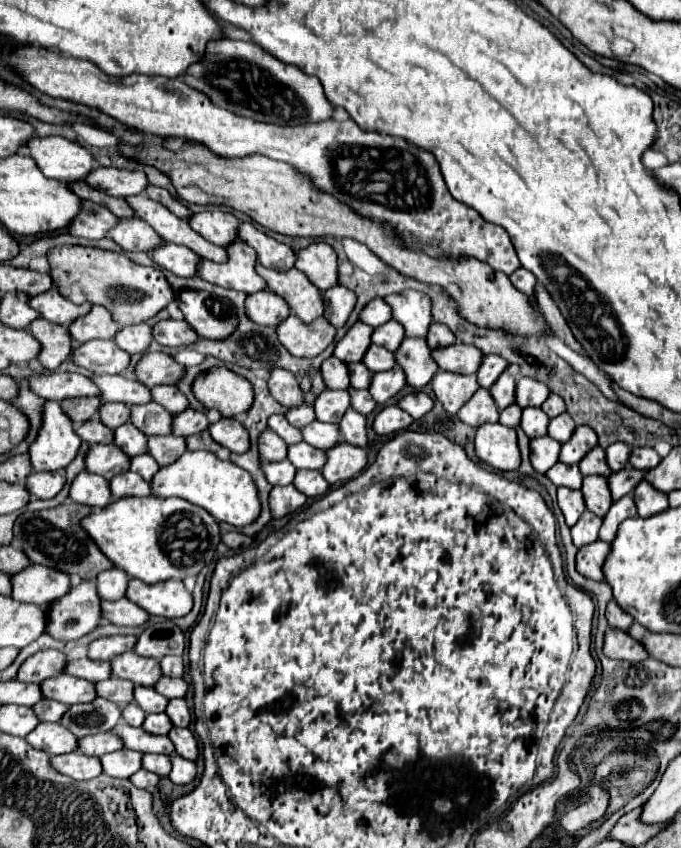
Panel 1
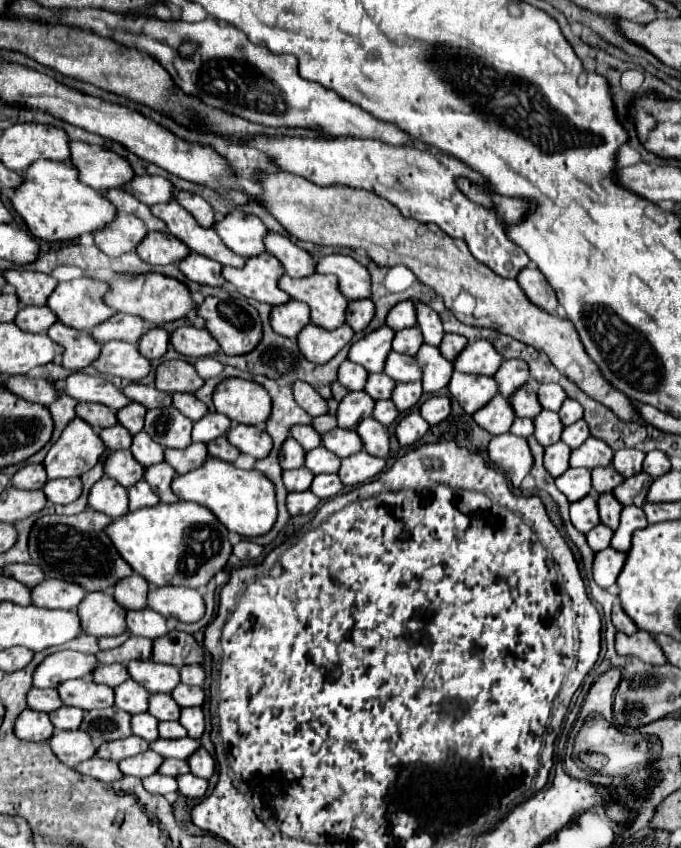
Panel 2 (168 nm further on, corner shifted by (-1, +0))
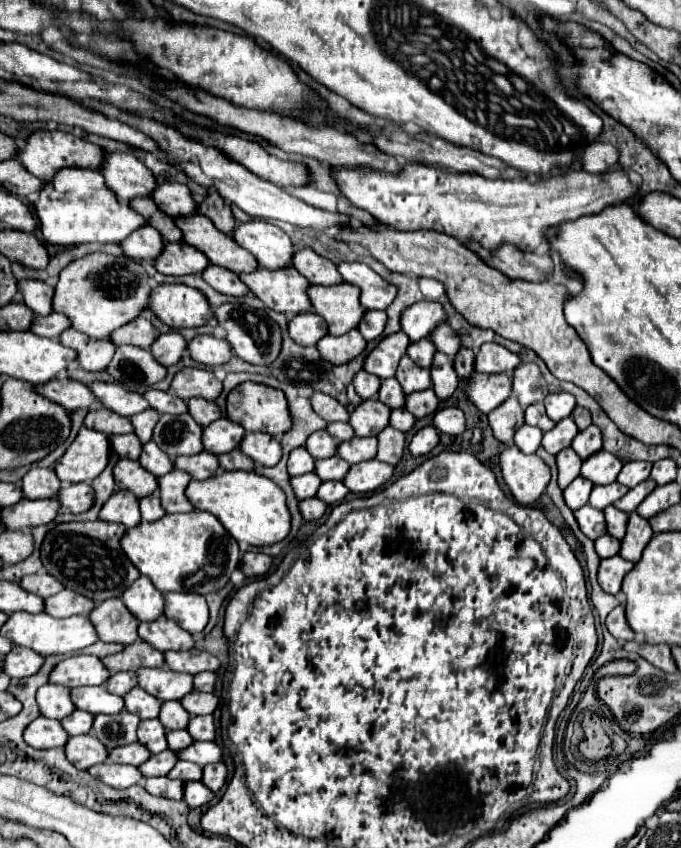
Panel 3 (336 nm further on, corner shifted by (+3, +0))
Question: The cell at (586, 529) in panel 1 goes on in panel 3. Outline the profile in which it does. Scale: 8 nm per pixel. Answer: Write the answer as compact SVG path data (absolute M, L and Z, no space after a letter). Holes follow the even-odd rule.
M603 535L603 537L599 537L595 541L595 549L597 549L597 553L599 553L601 559L607 559L611 555L617 555L619 553L619 547L621 547L621 541L615 539L615 537L611 537L611 535Z

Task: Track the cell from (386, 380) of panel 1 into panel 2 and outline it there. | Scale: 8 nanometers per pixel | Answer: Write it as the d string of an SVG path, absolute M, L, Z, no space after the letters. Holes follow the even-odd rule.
M397 383L395 389L391 391L391 401L401 413L405 413L417 405L421 393L423 393L421 383Z

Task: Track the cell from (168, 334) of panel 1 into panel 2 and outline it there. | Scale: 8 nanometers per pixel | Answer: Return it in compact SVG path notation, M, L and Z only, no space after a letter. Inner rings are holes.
M193 325L177 327L171 333L171 345L187 357L207 357L219 351L219 343L209 335L209 331Z

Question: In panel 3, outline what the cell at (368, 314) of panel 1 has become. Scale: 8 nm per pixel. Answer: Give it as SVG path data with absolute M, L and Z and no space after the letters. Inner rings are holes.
M419 301L401 315L401 327L413 343L427 339L441 323L447 323L447 313L437 301Z

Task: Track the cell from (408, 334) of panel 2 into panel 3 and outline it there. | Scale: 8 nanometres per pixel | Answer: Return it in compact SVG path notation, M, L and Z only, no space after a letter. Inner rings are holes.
M421 339L419 343L411 343L407 349L407 355L423 369L431 369L431 359L435 355L435 345L431 343L431 339Z

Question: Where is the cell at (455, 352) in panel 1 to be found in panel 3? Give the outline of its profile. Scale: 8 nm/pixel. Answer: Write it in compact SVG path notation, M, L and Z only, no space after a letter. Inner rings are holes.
M485 343L475 359L475 371L477 373L513 373L515 367L519 367L519 363L521 363L519 355L511 353L503 345Z

